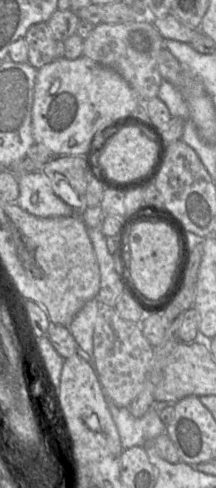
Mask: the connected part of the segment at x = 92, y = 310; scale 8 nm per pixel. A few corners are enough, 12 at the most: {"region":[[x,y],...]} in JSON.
{"region":[[88,301],[68,327],[93,368],[93,333],[101,302]]}

